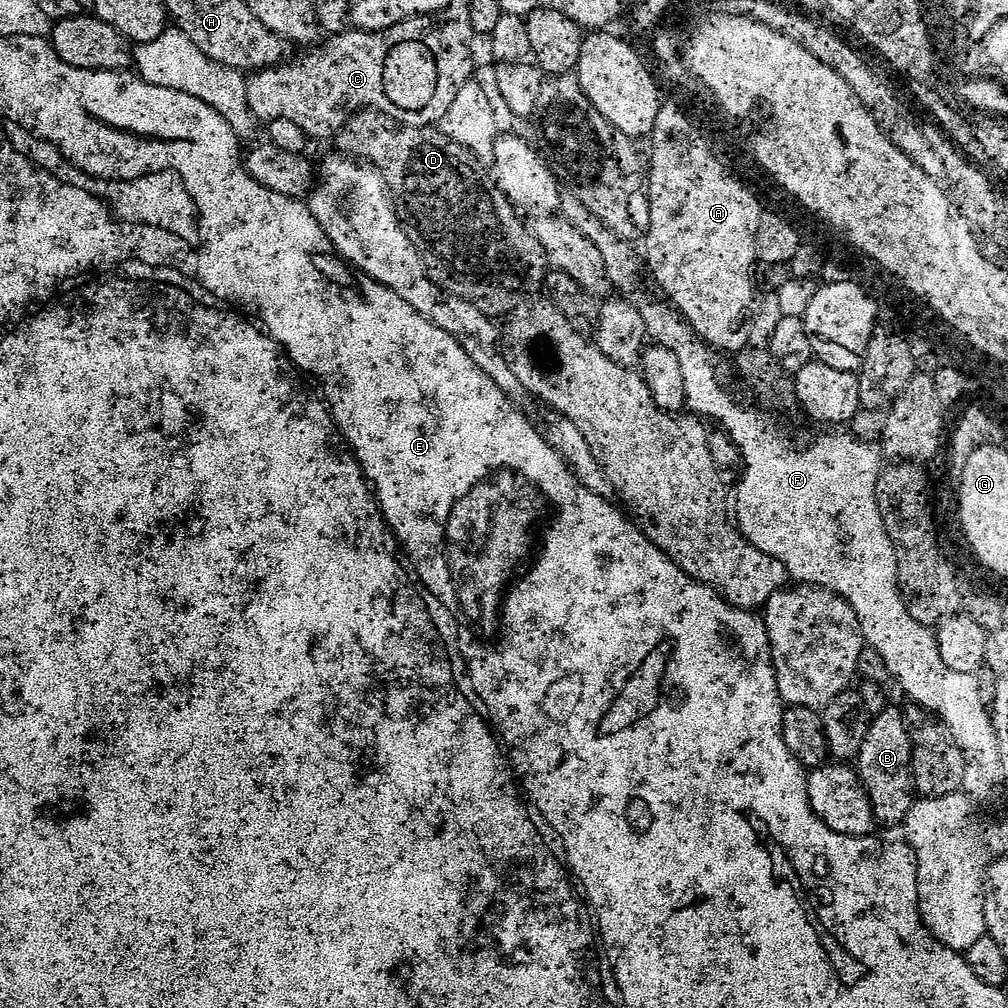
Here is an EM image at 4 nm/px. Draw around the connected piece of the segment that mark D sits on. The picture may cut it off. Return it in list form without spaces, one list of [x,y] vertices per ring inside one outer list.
[[[360,110],[353,116],[356,117],[341,132],[339,129],[335,133],[334,141],[336,140],[337,146],[340,147],[337,149],[341,153],[356,157],[357,160],[367,160],[372,167],[378,169],[383,174],[384,180],[388,183],[388,190],[392,194],[392,203],[396,205],[400,219],[408,230],[410,242],[414,242],[414,246],[422,258],[423,268],[426,270],[427,276],[438,286],[445,288],[450,294],[454,294],[458,298],[462,298],[466,302],[478,306],[478,310],[482,310],[487,316],[500,318],[500,315],[503,317],[505,314],[515,313],[521,307],[519,304],[543,282],[544,271],[549,271],[550,265],[546,254],[542,250],[542,246],[538,242],[538,238],[534,238],[531,227],[527,223],[520,224],[519,218],[516,217],[517,209],[514,207],[512,201],[496,187],[489,169],[481,163],[481,160],[470,149],[447,137],[444,132],[440,131],[439,127],[415,128],[409,124],[399,124],[398,121],[390,118],[384,112],[377,112],[375,110]]]

